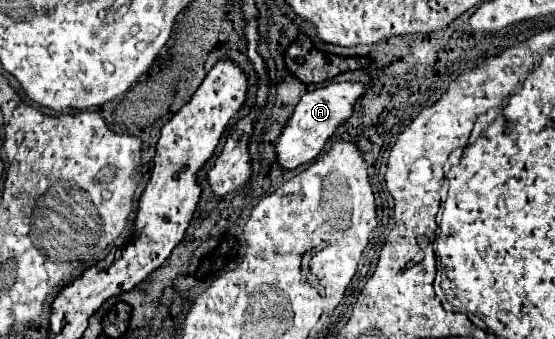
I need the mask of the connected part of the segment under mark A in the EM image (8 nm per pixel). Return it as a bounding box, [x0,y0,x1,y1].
[275,82,367,170]

